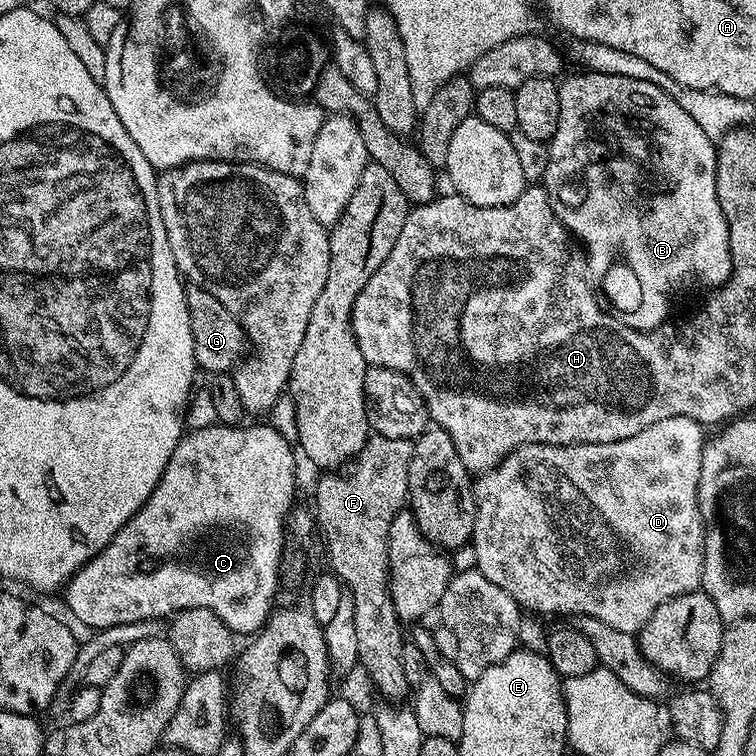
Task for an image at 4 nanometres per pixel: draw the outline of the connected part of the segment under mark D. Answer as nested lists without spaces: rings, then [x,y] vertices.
[[[679,416],[662,418],[654,426],[646,426],[630,438],[601,444],[524,444],[515,448],[491,472],[477,475],[476,525],[472,531],[470,549],[476,555],[475,571],[481,572],[494,586],[502,586],[521,609],[532,612],[562,612],[569,618],[589,616],[614,626],[617,630],[639,633],[641,626],[654,614],[662,602],[700,588],[704,565],[704,523],[698,510],[698,482],[702,470],[702,454],[706,443],[705,429],[694,419]]]

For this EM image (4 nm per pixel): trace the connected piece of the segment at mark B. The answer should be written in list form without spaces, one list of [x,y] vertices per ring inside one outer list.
[[[580,70],[577,76],[567,76],[565,75],[559,81],[558,130],[552,135],[548,144],[548,161],[542,186],[548,192],[554,214],[582,245],[586,253],[589,277],[594,281],[603,303],[627,328],[635,328],[638,332],[648,332],[652,328],[660,327],[669,319],[668,303],[671,302],[672,296],[692,287],[715,290],[728,281],[732,259],[726,218],[722,214],[722,206],[718,202],[716,189],[717,145],[710,138],[706,138],[702,126],[698,126],[698,122],[694,122],[694,118],[690,118],[690,114],[686,114],[686,110],[682,110],[682,106],[678,106],[674,98],[670,98],[670,94],[654,86],[654,82],[642,82],[638,78],[626,78],[618,74],[602,74],[587,70]]]

